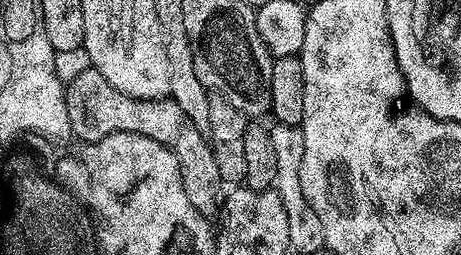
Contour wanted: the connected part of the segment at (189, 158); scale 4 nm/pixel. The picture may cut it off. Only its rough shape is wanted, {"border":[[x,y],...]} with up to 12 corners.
{"border":[[92,66],[65,88],[82,144],[126,131],[168,147],[191,205],[218,214],[219,165],[171,97],[119,93]]}

